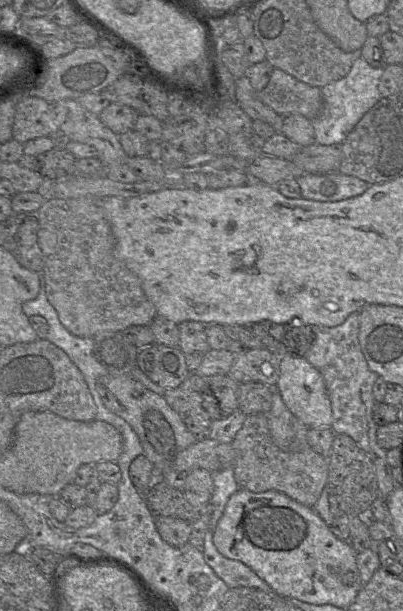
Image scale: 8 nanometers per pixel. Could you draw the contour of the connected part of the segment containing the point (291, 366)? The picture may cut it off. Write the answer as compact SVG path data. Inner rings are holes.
M286 354L280 359L280 375L275 386L288 410L306 427L331 428L332 409L321 373L303 357Z

